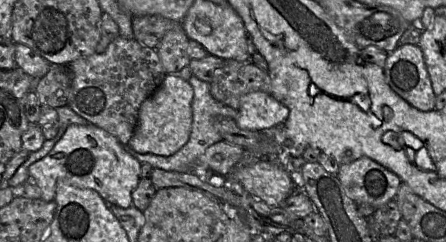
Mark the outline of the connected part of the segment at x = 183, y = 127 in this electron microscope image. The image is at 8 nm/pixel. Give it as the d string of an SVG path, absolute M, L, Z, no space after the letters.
M166 74L160 86L142 103L138 122L128 146L141 154L169 156L176 153L190 137L193 95L193 88L188 81Z

